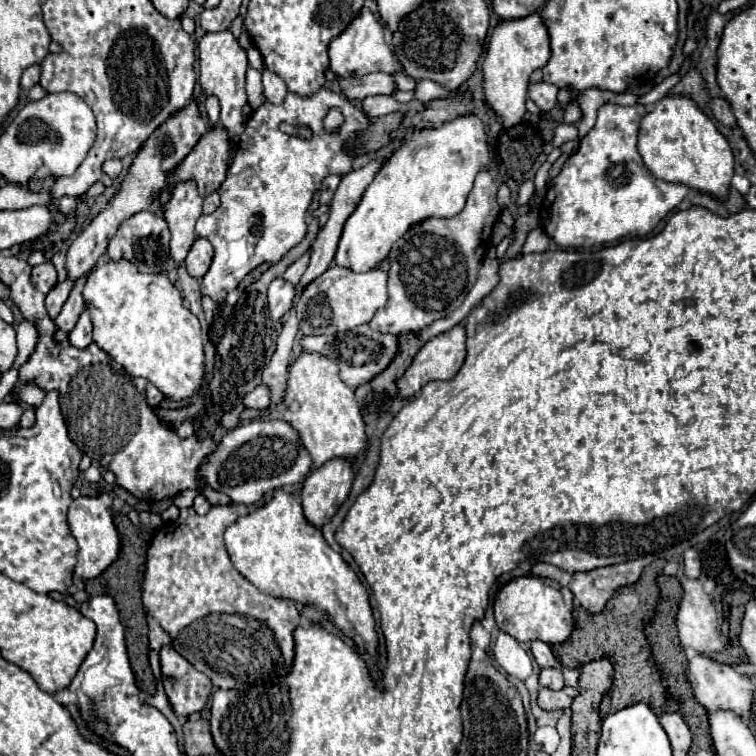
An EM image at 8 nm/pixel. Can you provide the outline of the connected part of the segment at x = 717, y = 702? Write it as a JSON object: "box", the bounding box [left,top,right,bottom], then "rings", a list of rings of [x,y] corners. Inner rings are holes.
{"box":[687,655,753,717],"rings":[[[695,655],[689,661],[687,679],[695,691],[695,699],[707,709],[707,711],[735,711],[735,715],[745,717],[751,711],[753,701],[753,683],[749,677],[737,673],[731,665],[709,659],[705,655]]]}

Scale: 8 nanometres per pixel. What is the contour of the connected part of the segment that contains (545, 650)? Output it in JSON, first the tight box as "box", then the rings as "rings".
{"box":[531,641,561,667],"rings":[[[533,641],[531,645],[531,651],[535,655],[535,661],[541,665],[541,667],[561,667],[561,663],[555,659],[551,647],[543,641]]]}

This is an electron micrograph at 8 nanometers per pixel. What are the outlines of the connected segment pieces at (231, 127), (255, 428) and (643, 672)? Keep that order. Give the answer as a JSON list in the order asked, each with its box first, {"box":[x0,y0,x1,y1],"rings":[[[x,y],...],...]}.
[{"box":[197,29,249,138],"rings":[[[227,29],[219,33],[205,33],[203,39],[197,45],[199,51],[199,83],[205,91],[205,95],[215,93],[221,103],[221,121],[225,121],[229,138],[243,133],[243,115],[241,109],[247,103],[247,93],[245,93],[245,71],[249,67],[247,63],[247,53],[243,47],[239,47],[237,37]]]},{"box":[175,419,311,507],"rings":[[[253,419],[229,431],[215,453],[207,457],[207,461],[199,467],[199,489],[183,491],[175,497],[177,507],[191,507],[193,499],[201,493],[203,485],[209,483],[213,489],[227,493],[235,503],[253,505],[263,499],[269,491],[281,485],[299,483],[311,469],[311,459],[307,449],[303,447],[297,431],[291,429],[287,421],[269,421],[269,419]]]},{"box":[553,559,673,717],"rings":[[[655,559],[651,565],[645,567],[641,579],[635,585],[623,587],[619,593],[615,593],[613,599],[607,603],[607,607],[597,615],[587,613],[587,611],[583,611],[583,607],[579,607],[575,611],[575,631],[569,635],[567,641],[553,645],[557,659],[565,667],[579,669],[585,663],[601,659],[601,657],[607,657],[613,664],[613,685],[611,693],[607,693],[601,701],[601,717],[607,717],[609,713],[623,709],[627,705],[639,703],[639,701],[647,703],[657,713],[673,711],[673,709],[665,709],[667,707],[667,691],[661,685],[661,675],[655,667],[655,661],[651,659],[651,647],[643,633],[645,625],[653,617],[653,611],[655,611],[655,605],[659,599],[657,575],[663,571],[663,567],[665,567],[665,561]]]}]

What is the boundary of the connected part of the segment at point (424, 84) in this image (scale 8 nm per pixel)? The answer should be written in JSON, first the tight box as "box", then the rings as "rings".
{"box":[415,79,449,101],"rings":[[[421,79],[421,81],[417,81],[417,85],[415,85],[415,99],[417,101],[431,101],[431,99],[437,99],[437,97],[447,97],[449,93],[441,87],[441,85],[437,85],[437,83],[433,83],[433,81],[429,81],[429,79]]]}

